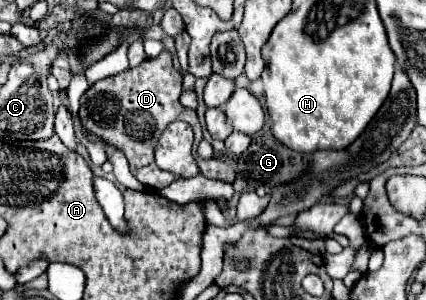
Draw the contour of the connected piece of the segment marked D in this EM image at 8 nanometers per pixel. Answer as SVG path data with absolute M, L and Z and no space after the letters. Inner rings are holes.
M164 50L153 59L145 59L135 69L125 69L117 75L111 75L111 77L105 77L93 83L81 97L79 115L87 131L117 145L125 153L135 179L139 179L143 185L157 189L157 191L167 187L173 181L173 175L159 169L153 157L157 139L161 137L165 127L171 121L181 119L193 127L195 147L203 139L197 113L193 109L183 107L179 101L181 85L183 85L183 77L173 67L173 55Z

